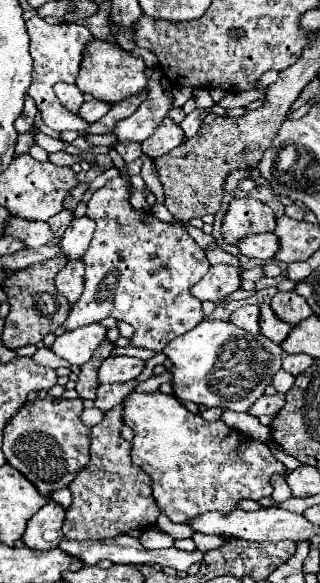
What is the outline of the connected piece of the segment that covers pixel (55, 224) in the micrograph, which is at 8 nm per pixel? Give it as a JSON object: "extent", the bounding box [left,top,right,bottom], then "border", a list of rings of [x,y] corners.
{"extent":[48,209,73,243],"border":[[[63,209],[63,211],[59,211],[57,215],[48,220],[48,223],[51,226],[51,231],[53,231],[53,235],[57,235],[57,241],[53,241],[53,243],[59,243],[59,241],[61,241],[61,235],[63,235],[63,233],[65,233],[65,229],[69,227],[71,219],[73,219],[73,211]]]}

